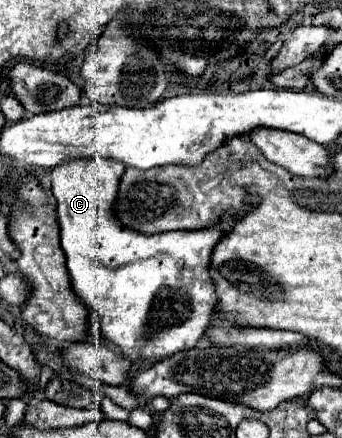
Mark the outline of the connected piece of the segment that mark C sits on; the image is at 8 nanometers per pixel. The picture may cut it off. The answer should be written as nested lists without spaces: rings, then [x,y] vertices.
[[[77,158],[77,162],[61,162],[61,166],[51,170],[51,192],[57,200],[61,248],[67,256],[71,290],[93,314],[89,316],[91,332],[97,338],[119,346],[121,356],[129,360],[161,362],[181,350],[193,348],[205,334],[211,322],[209,312],[217,304],[213,282],[207,272],[209,256],[213,244],[231,228],[231,222],[221,222],[207,230],[177,230],[159,236],[123,230],[123,226],[113,218],[113,200],[123,172],[125,166],[111,158]]]

